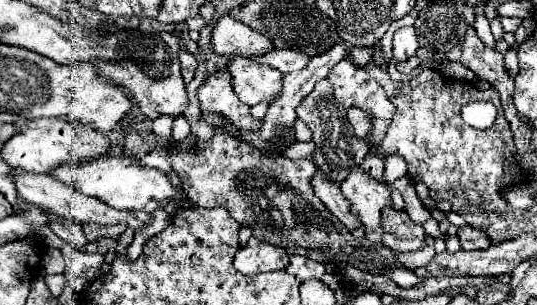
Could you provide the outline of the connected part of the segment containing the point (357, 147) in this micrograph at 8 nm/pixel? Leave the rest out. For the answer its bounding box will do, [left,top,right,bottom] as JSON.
[297,79,369,183]

